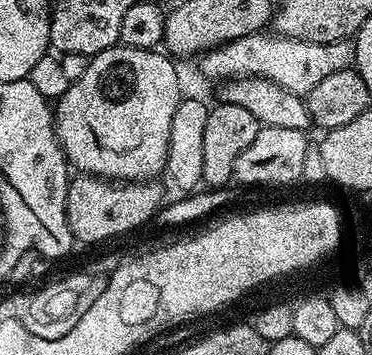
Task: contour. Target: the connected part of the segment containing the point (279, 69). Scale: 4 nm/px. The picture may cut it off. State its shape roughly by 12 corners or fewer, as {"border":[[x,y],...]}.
{"border":[[258,34],[206,51],[201,72],[261,76],[305,98],[350,67],[349,40]]}

